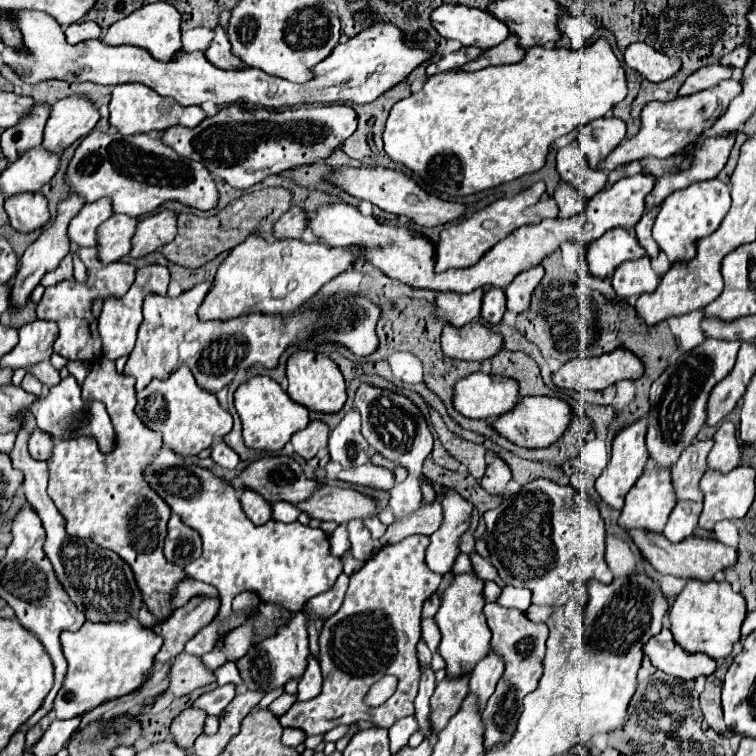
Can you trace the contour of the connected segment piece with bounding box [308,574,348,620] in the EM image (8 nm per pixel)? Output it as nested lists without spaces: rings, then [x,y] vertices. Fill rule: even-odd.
[[[340,574],[338,580],[336,580],[336,584],[326,594],[320,594],[320,596],[316,596],[316,598],[312,598],[308,602],[308,610],[312,612],[312,618],[318,620],[320,616],[336,614],[338,608],[342,606],[346,588],[348,588],[348,576],[346,574]]]

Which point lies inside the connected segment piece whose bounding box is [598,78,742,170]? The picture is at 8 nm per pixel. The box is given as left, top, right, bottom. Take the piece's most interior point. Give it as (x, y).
(667, 127)

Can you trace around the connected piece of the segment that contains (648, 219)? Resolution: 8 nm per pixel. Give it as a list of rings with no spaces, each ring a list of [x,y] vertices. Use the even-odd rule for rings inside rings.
[[[654,206],[654,208],[646,210],[644,216],[640,218],[640,222],[636,224],[636,236],[638,236],[638,242],[640,242],[640,246],[648,252],[650,258],[656,258],[658,252],[660,252],[658,244],[656,244],[654,238],[652,238],[652,224],[654,224],[654,218],[658,216],[658,210],[660,210],[660,206]]]

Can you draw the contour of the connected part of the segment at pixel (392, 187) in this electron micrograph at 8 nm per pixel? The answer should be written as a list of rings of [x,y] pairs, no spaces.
[[[362,166],[362,168],[336,168],[332,174],[326,178],[332,186],[340,188],[342,192],[358,198],[358,200],[368,200],[374,206],[378,206],[384,212],[396,214],[396,216],[408,216],[412,222],[418,226],[438,226],[456,220],[458,216],[464,214],[464,204],[458,202],[446,202],[440,200],[426,190],[422,190],[410,176],[390,170],[384,166]]]

